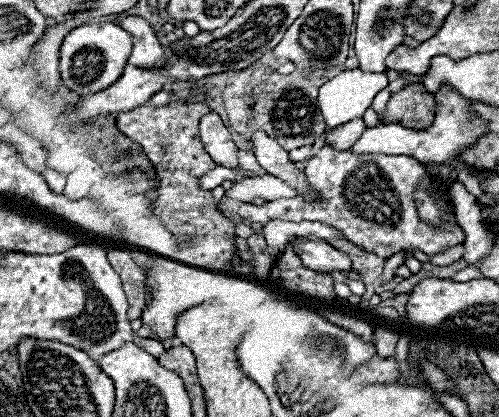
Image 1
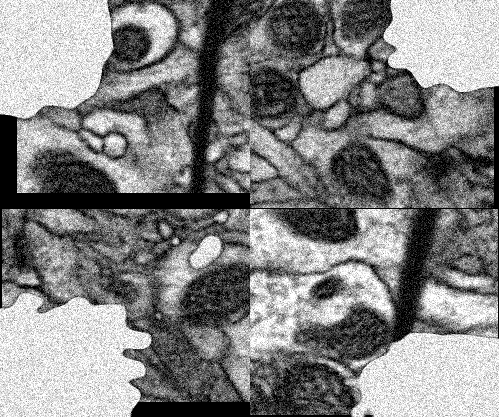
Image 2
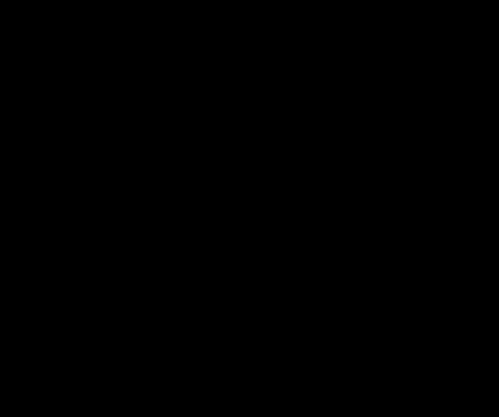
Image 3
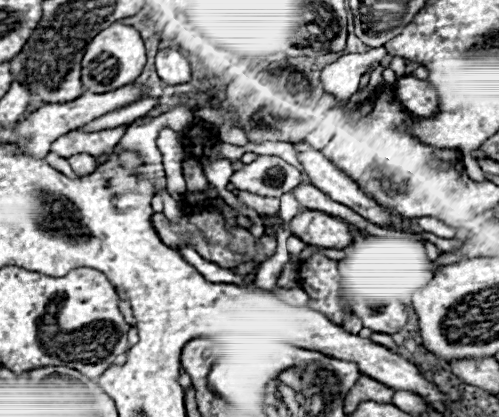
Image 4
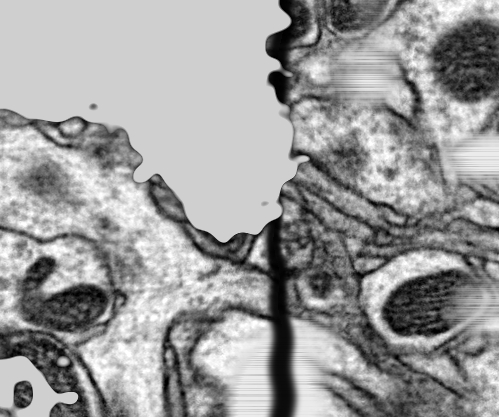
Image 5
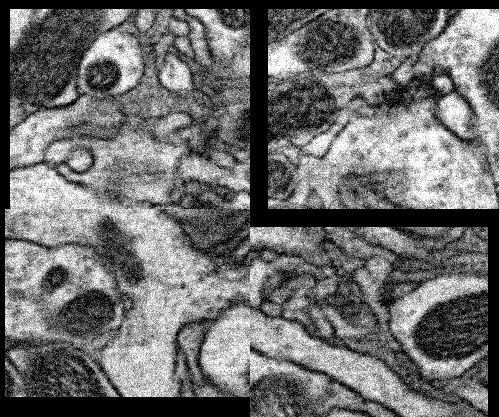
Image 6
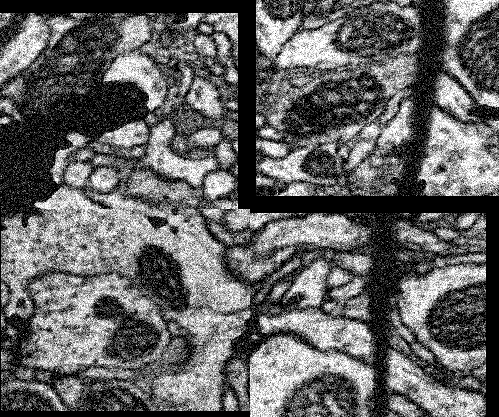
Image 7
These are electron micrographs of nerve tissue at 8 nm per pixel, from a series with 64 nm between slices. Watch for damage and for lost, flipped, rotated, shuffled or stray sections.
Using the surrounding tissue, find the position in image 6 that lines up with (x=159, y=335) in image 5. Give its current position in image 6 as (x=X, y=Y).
(x=169, y=337)

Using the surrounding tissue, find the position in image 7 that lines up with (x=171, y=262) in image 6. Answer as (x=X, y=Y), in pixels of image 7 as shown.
(x=219, y=290)

